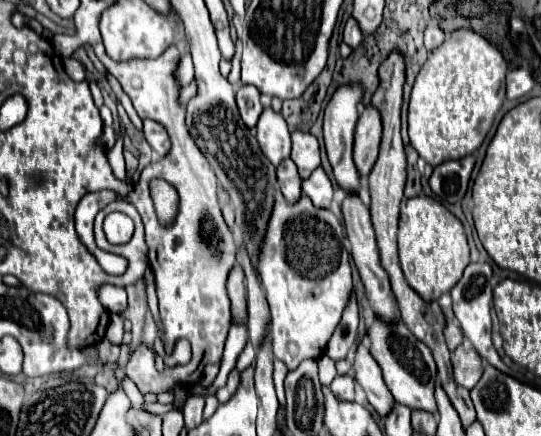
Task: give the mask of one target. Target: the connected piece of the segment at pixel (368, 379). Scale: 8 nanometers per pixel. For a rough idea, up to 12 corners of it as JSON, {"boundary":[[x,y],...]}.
{"boundary":[[363,344],[353,370],[367,400],[381,418],[397,402],[383,382],[379,364]]}

